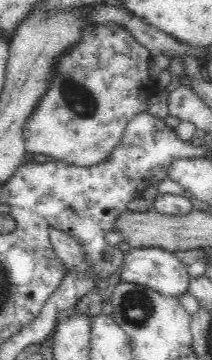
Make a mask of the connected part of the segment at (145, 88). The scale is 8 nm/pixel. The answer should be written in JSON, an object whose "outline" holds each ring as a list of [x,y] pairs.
{"outline":[[[116,24],[91,25],[83,29],[78,42],[56,58],[48,89],[23,126],[22,136],[28,154],[45,154],[51,160],[81,167],[106,160],[119,146],[126,125],[137,114],[147,112],[150,98],[156,94],[157,82],[148,71],[151,57],[152,52]]]}

